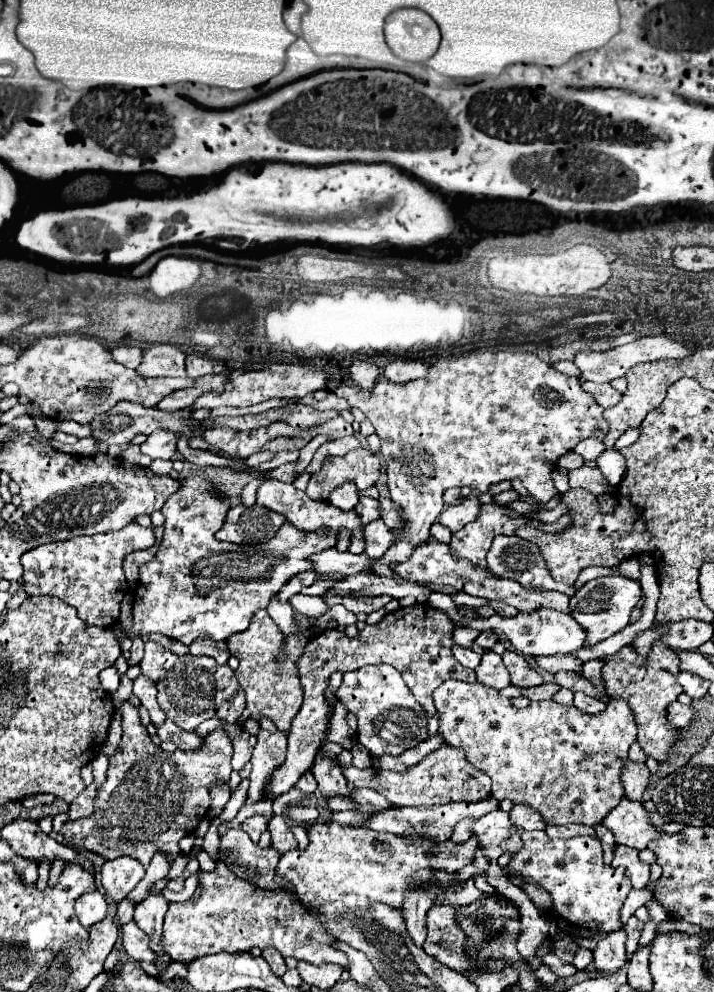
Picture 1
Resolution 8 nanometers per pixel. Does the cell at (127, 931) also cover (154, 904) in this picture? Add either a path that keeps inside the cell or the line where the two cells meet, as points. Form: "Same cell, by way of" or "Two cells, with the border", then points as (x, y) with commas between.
Two cells, with the border (134, 920), (144, 931), (144, 934), (147, 934), (149, 947), (156, 955), (154, 963)

